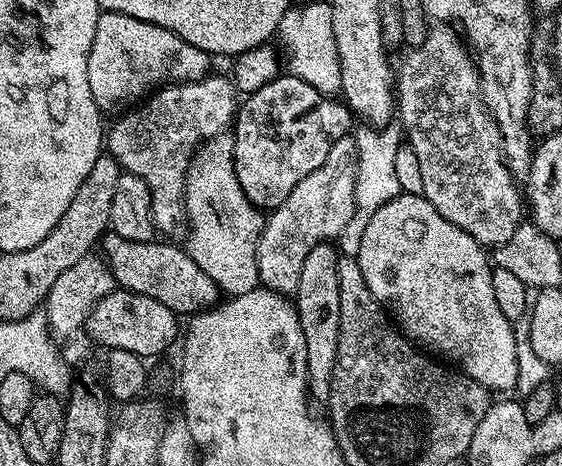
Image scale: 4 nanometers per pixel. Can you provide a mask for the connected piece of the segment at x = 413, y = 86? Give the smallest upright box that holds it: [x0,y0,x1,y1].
[395,25,525,249]

